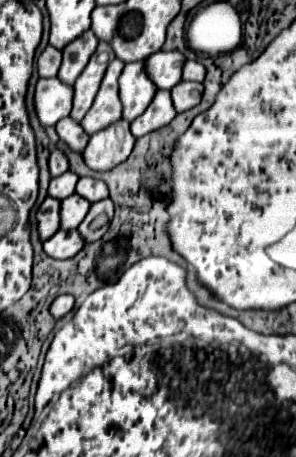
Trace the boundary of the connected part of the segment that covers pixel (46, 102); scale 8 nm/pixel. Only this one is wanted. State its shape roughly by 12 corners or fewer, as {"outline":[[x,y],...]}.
{"outline":[[40,78],[34,108],[44,128],[66,118],[72,86]]}

